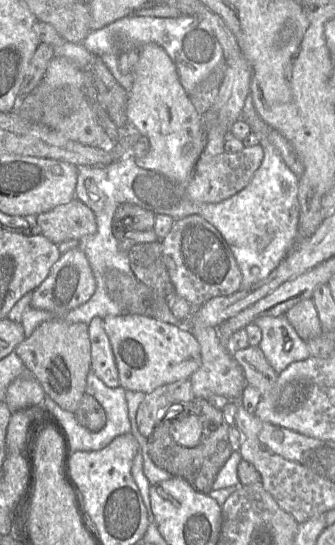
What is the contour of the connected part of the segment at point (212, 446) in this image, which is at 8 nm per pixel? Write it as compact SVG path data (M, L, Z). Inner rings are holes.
M195 397L182 405L177 412L170 413L160 420L153 433L148 438L148 452L153 463L169 472L172 476L185 479L195 490L209 493L215 478L229 459L233 449L229 442L228 430L230 425L225 421L222 410L211 405L206 399ZM194 414L202 425L202 435L199 443L194 447L178 444L170 434L172 422L179 415Z

